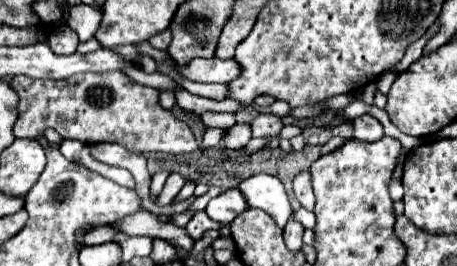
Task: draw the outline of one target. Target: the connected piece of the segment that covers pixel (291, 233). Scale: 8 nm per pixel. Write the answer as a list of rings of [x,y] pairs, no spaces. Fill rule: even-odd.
[[[291,214],[287,226],[285,226],[285,244],[289,246],[289,250],[299,250],[303,246],[301,236],[303,236],[303,224],[299,220],[295,220],[295,216]]]

